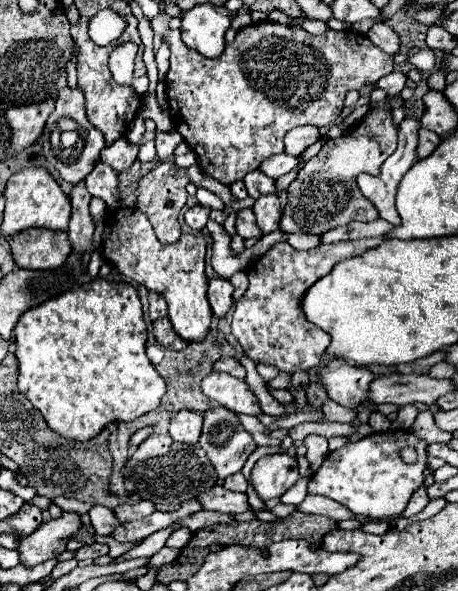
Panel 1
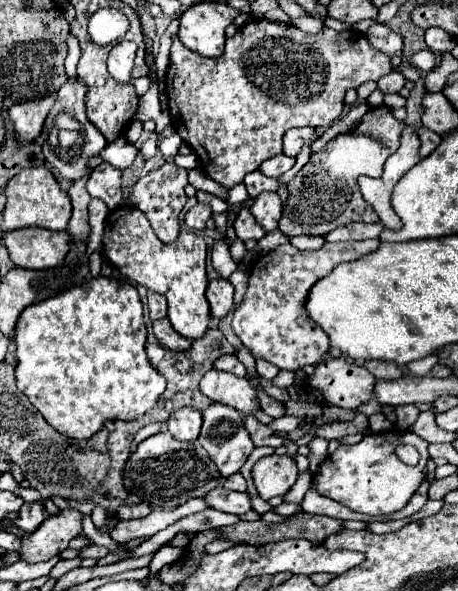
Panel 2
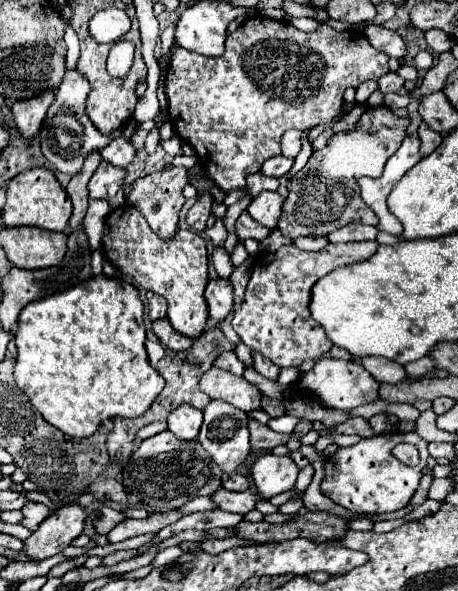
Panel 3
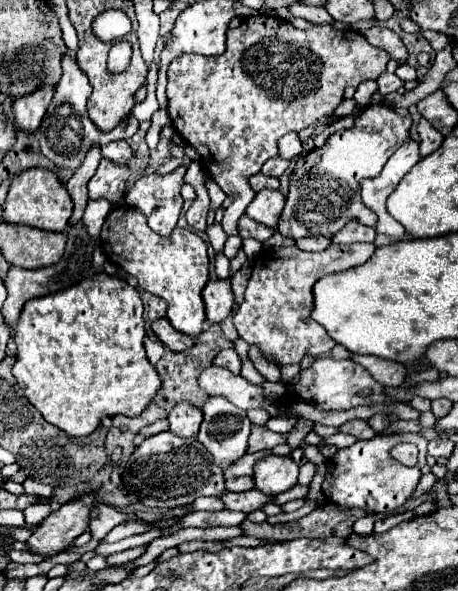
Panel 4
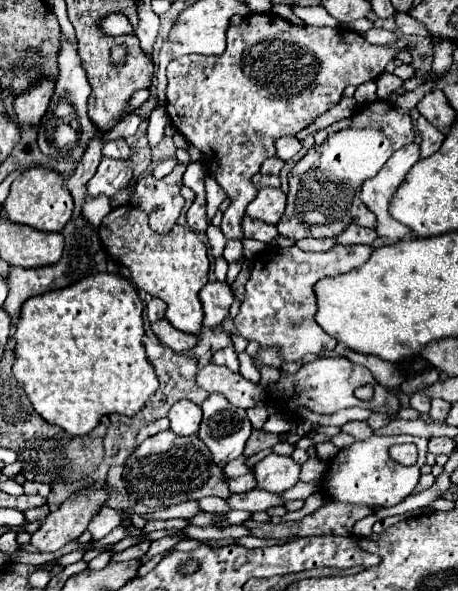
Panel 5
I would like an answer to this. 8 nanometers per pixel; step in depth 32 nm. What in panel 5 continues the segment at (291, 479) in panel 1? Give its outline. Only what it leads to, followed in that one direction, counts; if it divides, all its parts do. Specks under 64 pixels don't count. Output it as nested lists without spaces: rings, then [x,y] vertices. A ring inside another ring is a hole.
[[[268,454],[254,466],[254,476],[258,482],[258,488],[270,490],[270,492],[286,492],[298,482],[300,466],[290,456],[278,456]]]

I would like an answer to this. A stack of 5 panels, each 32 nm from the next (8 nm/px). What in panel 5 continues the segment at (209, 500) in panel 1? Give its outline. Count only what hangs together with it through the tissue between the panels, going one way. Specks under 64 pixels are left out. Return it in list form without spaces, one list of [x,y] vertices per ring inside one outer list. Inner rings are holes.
[[[254,488],[246,494],[232,494],[228,498],[228,504],[232,510],[248,510],[248,512],[260,512],[274,506],[284,506],[282,494],[272,494],[262,488]]]

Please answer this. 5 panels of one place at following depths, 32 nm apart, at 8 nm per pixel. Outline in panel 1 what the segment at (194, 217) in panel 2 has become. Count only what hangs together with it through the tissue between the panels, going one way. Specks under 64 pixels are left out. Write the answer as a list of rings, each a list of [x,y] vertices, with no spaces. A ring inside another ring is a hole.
[[[194,206],[186,212],[186,224],[192,228],[192,230],[202,230],[208,222],[208,216],[210,216],[210,208],[208,206]]]

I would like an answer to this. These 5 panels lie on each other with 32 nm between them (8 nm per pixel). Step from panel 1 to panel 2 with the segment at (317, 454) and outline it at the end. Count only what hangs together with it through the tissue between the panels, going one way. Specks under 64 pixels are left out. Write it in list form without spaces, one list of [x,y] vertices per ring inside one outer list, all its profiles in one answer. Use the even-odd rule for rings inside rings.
[[[319,436],[314,437],[308,443],[308,447],[310,449],[310,453],[308,455],[309,469],[312,470],[313,473],[316,473],[318,466],[327,457],[328,443],[329,441],[327,439]]]

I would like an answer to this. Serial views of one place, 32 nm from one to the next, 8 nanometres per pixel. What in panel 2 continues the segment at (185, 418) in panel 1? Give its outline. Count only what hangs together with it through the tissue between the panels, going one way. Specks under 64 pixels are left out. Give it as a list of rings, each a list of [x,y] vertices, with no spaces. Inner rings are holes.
[[[188,406],[174,410],[168,418],[168,430],[178,440],[194,442],[200,434],[200,426],[202,426],[202,414]]]

